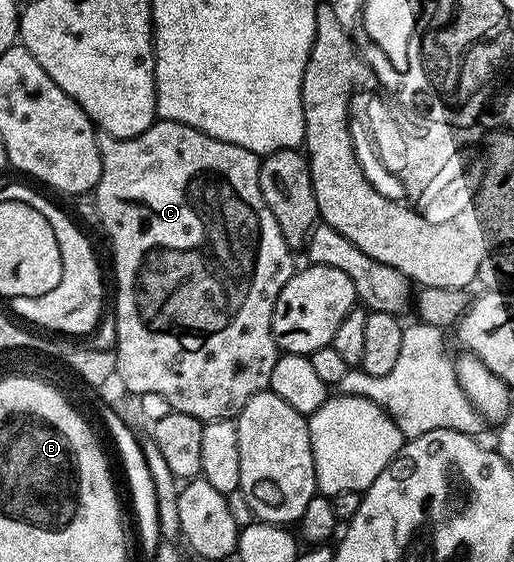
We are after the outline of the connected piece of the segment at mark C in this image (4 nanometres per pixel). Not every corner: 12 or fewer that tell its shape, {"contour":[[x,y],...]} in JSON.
{"contour":[[99,134],[117,378],[203,424],[270,386],[296,270],[259,156]]}

